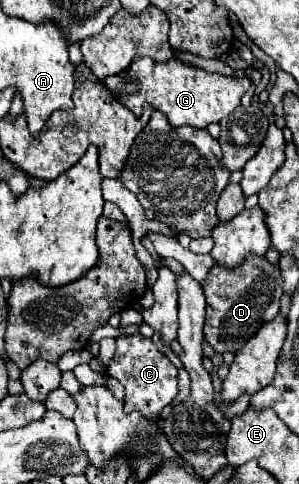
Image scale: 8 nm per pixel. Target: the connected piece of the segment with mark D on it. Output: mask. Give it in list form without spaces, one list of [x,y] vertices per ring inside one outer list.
[[[265,257],[245,261],[237,273],[229,273],[229,269],[215,265],[203,283],[203,291],[207,297],[205,339],[219,353],[237,353],[265,323],[273,321],[279,315],[279,299],[283,295],[279,269],[267,263]]]

